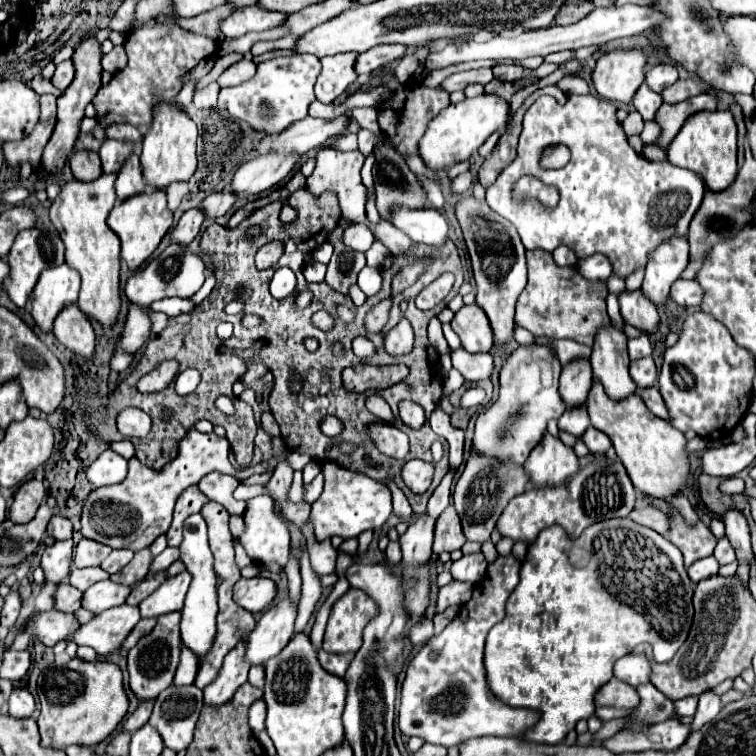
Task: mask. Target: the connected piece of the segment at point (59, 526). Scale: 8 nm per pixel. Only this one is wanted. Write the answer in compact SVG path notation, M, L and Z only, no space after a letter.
M54 515L48 523L48 535L54 537L56 541L64 541L72 537L72 523L66 517L58 517Z

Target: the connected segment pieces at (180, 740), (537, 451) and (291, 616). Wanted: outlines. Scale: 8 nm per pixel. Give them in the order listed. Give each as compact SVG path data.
M170 685L170 721L162 716L160 701L157 699L154 703L148 722L157 728L165 747L176 753L188 749L188 745L192 743L194 725L204 705L202 691L196 685Z
M546 433L526 459L524 471L530 477L530 483L538 489L560 487L568 477L580 471L580 463L570 447Z
M288 599L278 601L272 609L264 611L256 629L246 639L244 661L250 665L264 665L268 659L278 655L294 633L296 609Z

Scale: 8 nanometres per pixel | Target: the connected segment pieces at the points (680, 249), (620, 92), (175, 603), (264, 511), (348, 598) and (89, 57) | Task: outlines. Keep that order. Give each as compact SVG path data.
M676 237L664 241L652 255L648 257L646 275L642 283L644 295L652 299L652 303L662 305L668 299L672 283L680 277L688 263L688 239Z
M618 47L618 49L604 53L598 59L596 69L592 73L592 81L594 81L598 95L604 95L604 99L618 101L618 103L630 103L632 97L636 95L638 87L646 79L646 71L644 71L646 63L648 63L648 55L644 49L622 49L622 47Z
M182 571L176 577L166 579L152 595L148 595L138 605L140 615L142 617L160 617L164 613L180 611L190 581L192 581L192 575L188 575L188 571Z
M260 495L248 501L240 545L254 563L276 561L282 567L286 565L290 553L290 531L288 523L280 519L272 497Z
M348 589L332 605L322 649L328 653L356 653L362 645L362 629L376 611L376 603L364 591Z
M86 37L84 43L76 49L76 55L72 57L74 69L76 69L76 77L74 77L72 85L58 97L58 123L56 123L52 139L48 141L48 145L44 149L44 155L42 155L42 167L48 173L56 173L58 169L62 169L66 159L68 159L68 155L74 149L74 143L76 143L76 137L78 137L78 131L80 131L80 121L84 117L84 107L96 97L98 89L102 87L102 81L100 81L100 75L102 75L100 59L102 59L100 45L96 45L94 37Z

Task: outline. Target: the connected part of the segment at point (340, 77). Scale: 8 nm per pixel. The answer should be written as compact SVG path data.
M340 53L320 59L322 71L316 81L316 99L320 103L332 103L350 83L356 81L354 61L356 53Z

